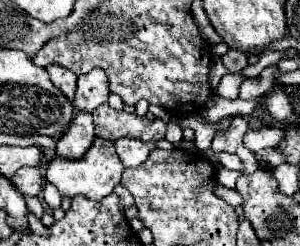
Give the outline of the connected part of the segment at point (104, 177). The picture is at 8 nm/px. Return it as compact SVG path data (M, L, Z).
M95 138L93 146L87 150L87 154L79 160L65 160L55 156L49 166L47 166L47 182L55 184L61 192L61 196L77 196L83 194L89 200L103 200L105 196L109 196L113 192L113 188L121 182L121 174L123 174L123 164L115 152L113 142L109 140L101 140Z

